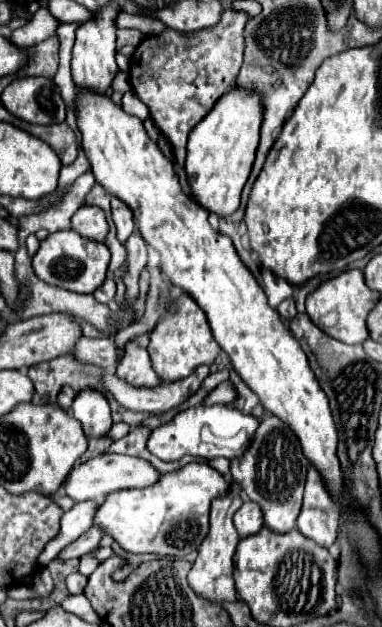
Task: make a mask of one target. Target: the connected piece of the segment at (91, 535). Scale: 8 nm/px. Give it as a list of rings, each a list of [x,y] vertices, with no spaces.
[[[94,525],[90,527],[84,535],[80,535],[80,539],[76,539],[74,543],[70,543],[66,549],[62,549],[62,553],[58,555],[60,559],[72,559],[72,557],[82,557],[84,553],[90,553],[98,543],[100,539],[104,537],[104,531]]]

